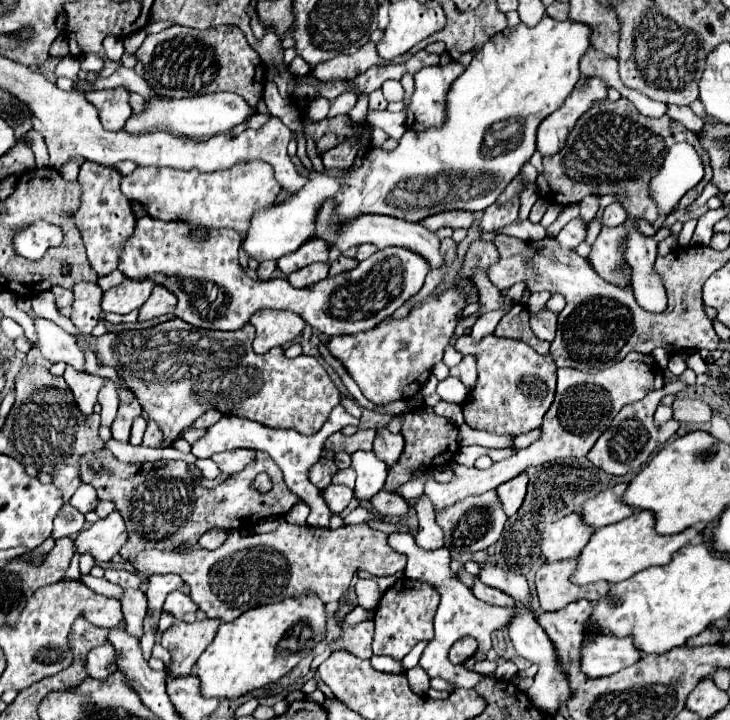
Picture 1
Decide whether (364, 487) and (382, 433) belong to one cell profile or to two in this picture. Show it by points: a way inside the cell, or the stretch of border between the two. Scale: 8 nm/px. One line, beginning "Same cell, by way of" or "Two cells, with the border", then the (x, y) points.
Two cells, with the border (373, 450), (373, 452), (375, 452), (375, 454), (381, 460), (383, 460), (383, 462), (385, 462), (385, 464), (387, 464), (388, 467)

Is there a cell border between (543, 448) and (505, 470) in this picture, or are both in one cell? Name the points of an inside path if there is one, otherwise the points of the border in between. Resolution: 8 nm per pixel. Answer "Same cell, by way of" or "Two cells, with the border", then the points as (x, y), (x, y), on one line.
Same cell, by way of (524, 457)

